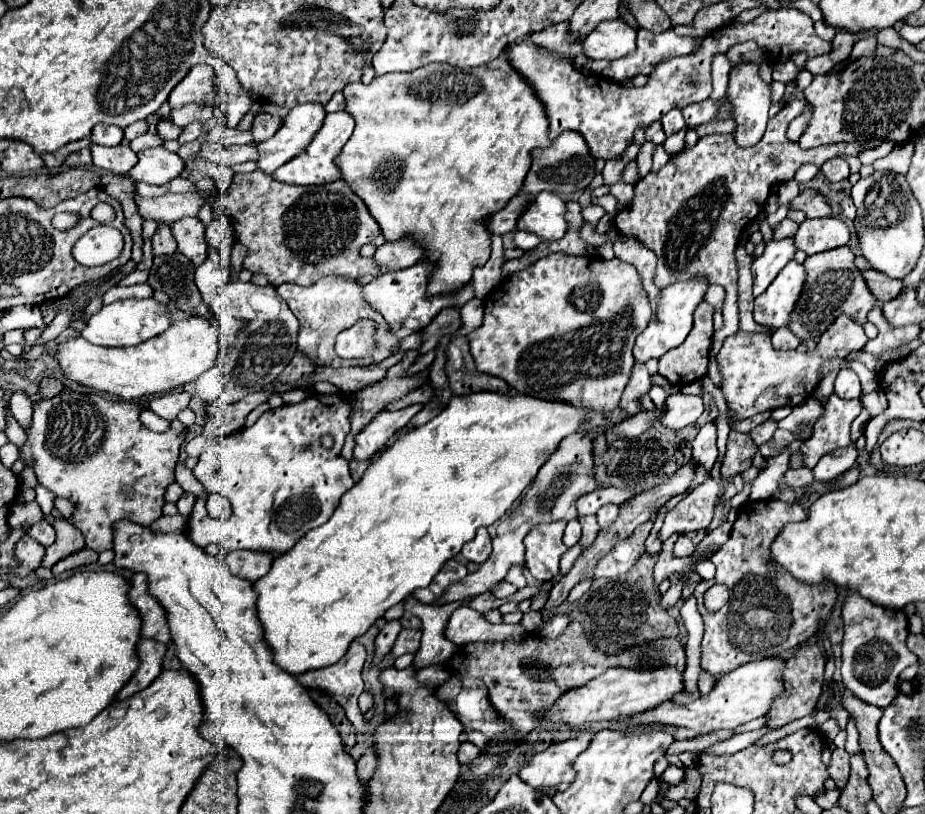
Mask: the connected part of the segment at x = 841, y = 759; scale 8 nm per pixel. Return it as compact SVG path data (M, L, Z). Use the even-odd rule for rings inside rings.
M835 749L829 765L829 775L835 779L837 787L843 789L849 779L849 753L845 749Z

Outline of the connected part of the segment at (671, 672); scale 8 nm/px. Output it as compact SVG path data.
M657 665L657 667L643 667L643 669L627 669L627 667L613 667L601 673L599 677L591 679L583 687L571 689L551 705L543 717L551 721L563 721L571 727L581 727L591 721L605 721L617 717L633 717L647 709L661 705L663 701L671 701L679 691L683 691L683 671L675 669L673 665Z

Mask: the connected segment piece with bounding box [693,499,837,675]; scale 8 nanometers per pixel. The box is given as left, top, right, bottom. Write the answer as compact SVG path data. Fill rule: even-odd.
M779 499L749 501L739 507L737 521L729 541L711 555L717 567L717 575L709 581L701 581L695 587L699 613L705 621L705 635L701 641L701 667L711 675L725 675L737 667L763 659L789 653L789 649L817 635L823 625L829 623L833 607L837 603L837 589L833 585L799 585L791 575L777 567L779 575L771 575L765 561L771 559L771 543L779 529L787 521L803 521L805 511L799 503L783 503ZM715 583L723 583L731 591L731 599L725 607L711 613L703 605L703 593ZM789 615L789 621L787 621Z

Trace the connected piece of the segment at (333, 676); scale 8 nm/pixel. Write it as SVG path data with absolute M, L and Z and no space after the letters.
M353 641L347 649L347 653L333 665L329 667L321 667L321 669L311 669L311 671L305 671L299 681L305 685L305 687L315 687L315 689L321 689L325 693L329 693L331 697L335 697L339 701L339 705L345 709L347 713L347 719L355 725L357 731L363 731L363 729L369 729L371 723L363 717L359 705L357 705L357 699L359 695L363 693L365 685L363 685L363 679L361 679L361 669L363 669L363 663L367 659L367 653L365 653L365 647L359 643L359 641Z

